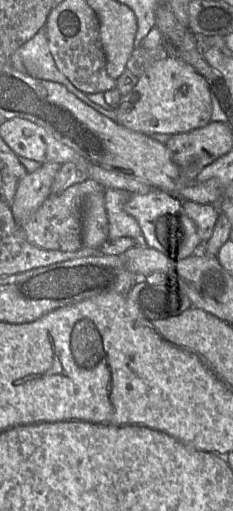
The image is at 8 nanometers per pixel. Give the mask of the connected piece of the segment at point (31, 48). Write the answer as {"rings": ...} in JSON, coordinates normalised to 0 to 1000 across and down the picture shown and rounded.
{"rings":[[[189,57],[167,59],[155,68],[82,92],[77,108],[124,147],[163,155],[258,162],[361,202],[391,207],[386,200],[395,198],[369,188],[369,182],[326,172],[245,133],[210,98]]]}

